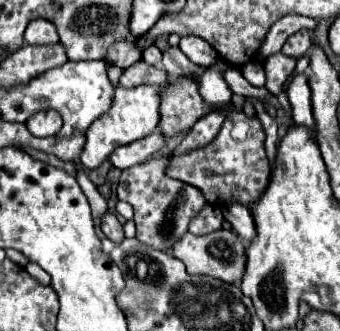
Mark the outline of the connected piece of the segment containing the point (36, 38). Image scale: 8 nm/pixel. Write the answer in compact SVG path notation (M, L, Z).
M33 20L25 30L25 42L31 46L53 46L59 42L57 28L49 20Z

